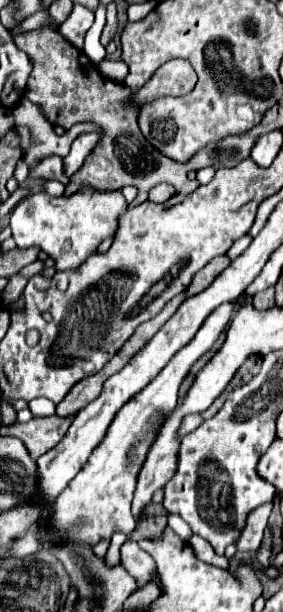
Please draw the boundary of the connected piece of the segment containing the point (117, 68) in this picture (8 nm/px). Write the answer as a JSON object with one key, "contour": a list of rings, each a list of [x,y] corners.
{"contour":[[[105,58],[98,66],[102,75],[108,79],[125,79],[129,73],[128,65],[122,60],[112,60]]]}

